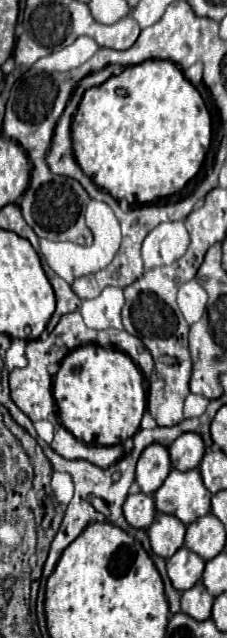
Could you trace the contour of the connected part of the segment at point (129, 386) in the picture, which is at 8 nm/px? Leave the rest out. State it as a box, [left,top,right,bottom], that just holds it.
[54,344,146,446]

